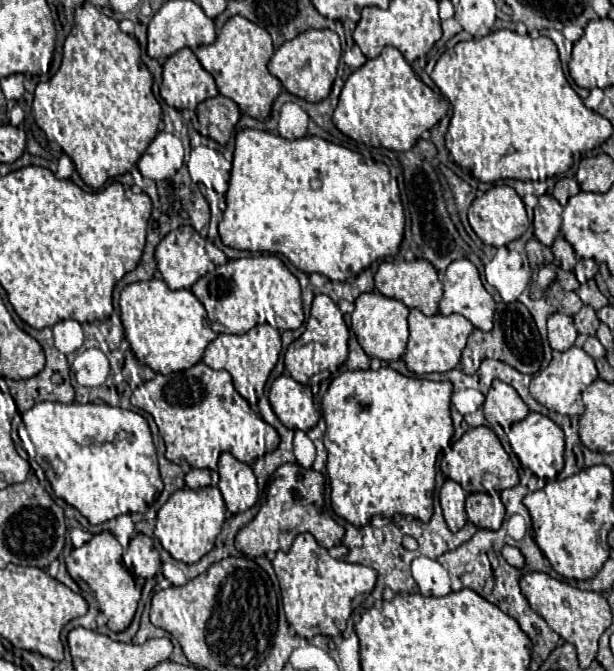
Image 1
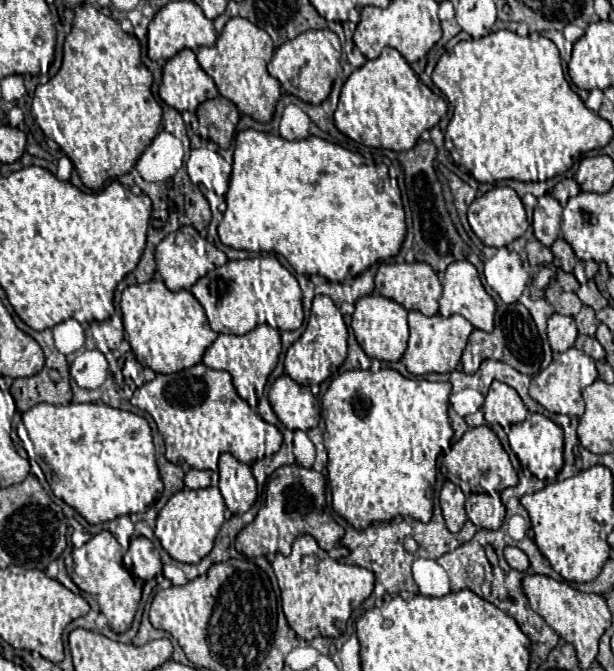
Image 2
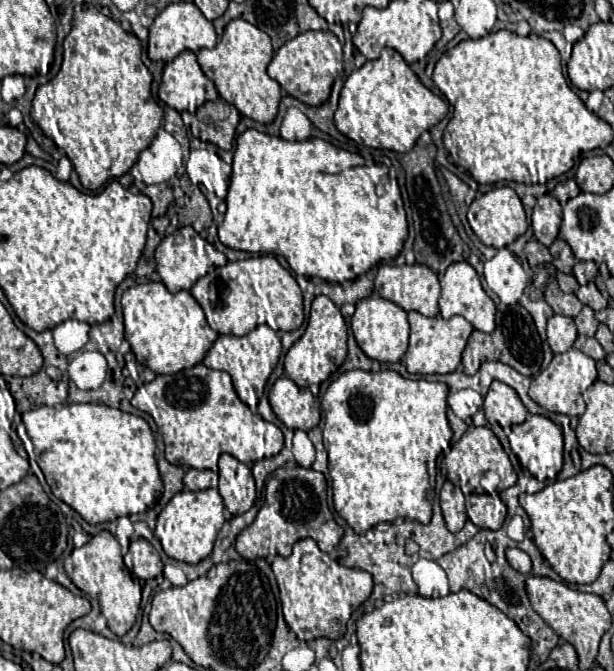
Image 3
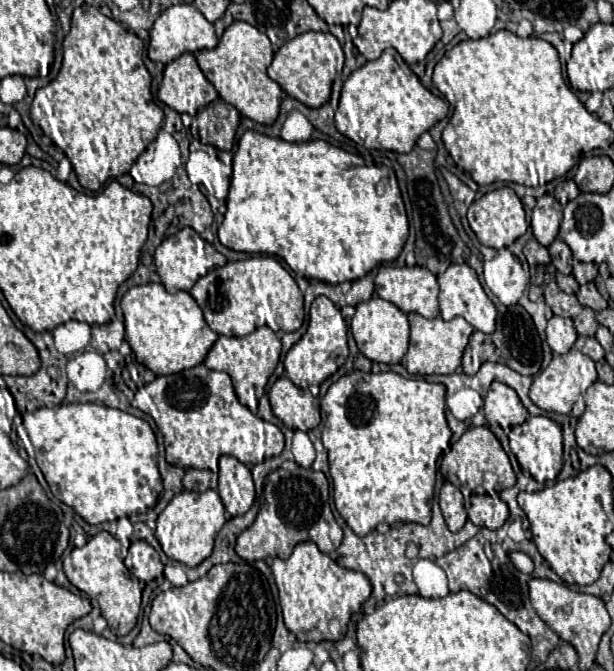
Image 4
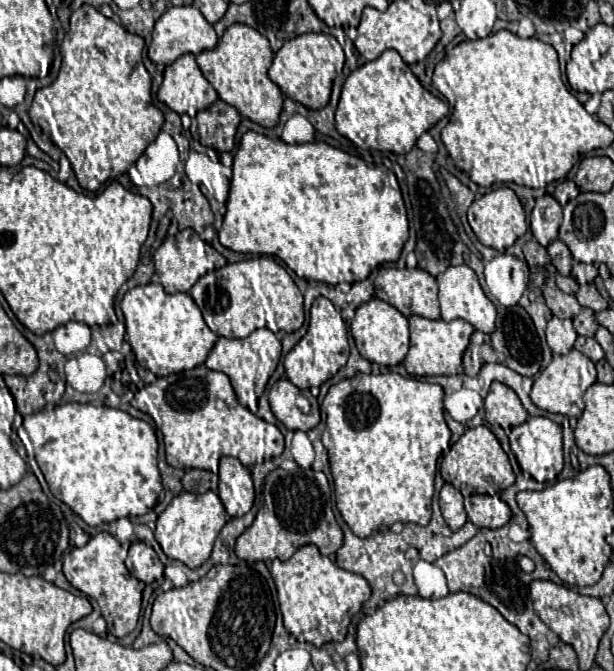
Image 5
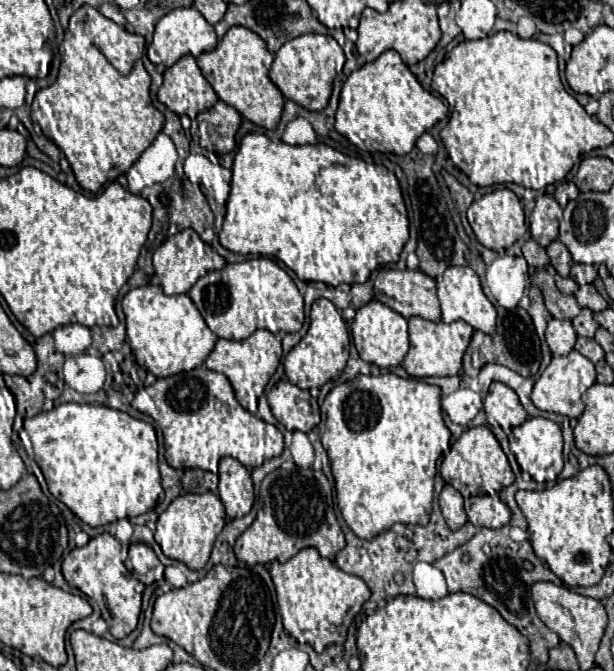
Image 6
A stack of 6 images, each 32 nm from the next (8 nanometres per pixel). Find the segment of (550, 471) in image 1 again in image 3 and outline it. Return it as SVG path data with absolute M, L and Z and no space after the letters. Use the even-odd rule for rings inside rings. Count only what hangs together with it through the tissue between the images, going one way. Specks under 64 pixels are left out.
M530 414L522 424L512 426L512 432L508 434L510 448L518 456L522 468L530 470L532 476L536 476L540 482L556 480L558 472L562 470L562 428L554 424L550 418L542 414Z

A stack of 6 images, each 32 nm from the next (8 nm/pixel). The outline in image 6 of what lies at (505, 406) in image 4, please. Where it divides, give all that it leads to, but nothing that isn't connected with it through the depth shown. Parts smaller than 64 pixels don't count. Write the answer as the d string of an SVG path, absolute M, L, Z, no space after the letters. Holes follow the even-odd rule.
M492 382L490 392L484 400L484 410L488 420L494 418L504 428L504 432L510 432L528 418L516 392L502 382Z

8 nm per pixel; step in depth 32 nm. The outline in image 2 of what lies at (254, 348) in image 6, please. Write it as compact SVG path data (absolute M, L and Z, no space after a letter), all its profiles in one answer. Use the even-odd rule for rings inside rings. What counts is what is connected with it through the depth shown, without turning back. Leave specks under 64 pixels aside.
M260 324L254 330L250 330L248 334L242 336L234 336L234 334L220 334L204 352L202 362L208 368L214 370L226 370L232 376L234 388L236 392L250 402L252 408L256 408L258 398L264 394L264 386L268 382L270 372L274 370L276 362L282 352L281 336L278 330L274 330L268 324Z

